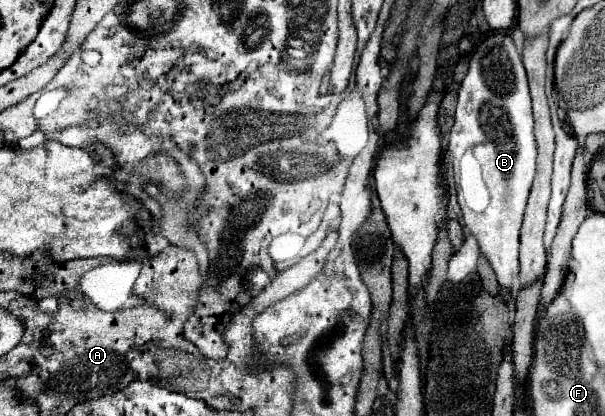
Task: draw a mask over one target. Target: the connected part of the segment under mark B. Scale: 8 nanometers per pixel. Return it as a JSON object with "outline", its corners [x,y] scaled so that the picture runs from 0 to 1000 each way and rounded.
{"outline":[[[813,77],[797,91],[777,139],[777,163],[757,216],[757,250],[750,303],[744,313],[740,365],[747,370],[747,404],[757,462],[757,490],[774,553],[787,567],[793,606],[810,625],[823,683],[840,692],[853,716],[860,697],[858,591],[860,543],[866,529],[869,481],[886,418],[886,341],[883,341],[883,288],[876,260],[873,192],[856,115],[840,77]]]}

